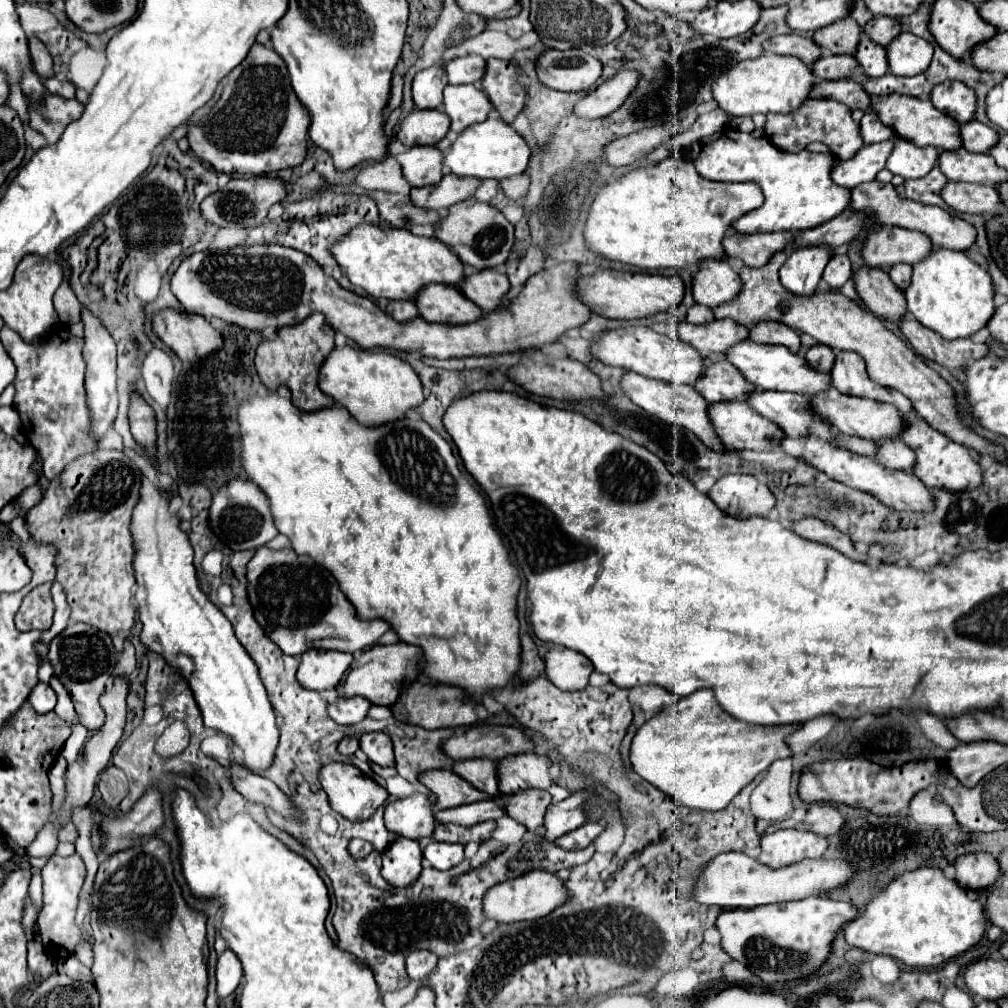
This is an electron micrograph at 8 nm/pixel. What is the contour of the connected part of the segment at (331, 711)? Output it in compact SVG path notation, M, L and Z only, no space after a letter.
M337 696L333 702L329 702L327 714L337 724L343 724L343 726L345 724L357 724L367 716L369 706L371 706L369 700L365 700L361 696L353 696L353 698Z

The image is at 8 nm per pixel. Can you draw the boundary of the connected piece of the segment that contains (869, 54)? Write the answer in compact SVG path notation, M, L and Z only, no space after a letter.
M865 34L861 36L861 40L857 44L855 60L865 70L867 76L883 76L883 74L887 74L885 48L873 44Z

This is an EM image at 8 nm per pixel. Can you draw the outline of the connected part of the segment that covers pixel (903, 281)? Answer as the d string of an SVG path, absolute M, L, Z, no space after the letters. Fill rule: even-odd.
M895 264L895 266L891 266L891 270L889 270L889 276L891 276L893 284L895 284L899 290L905 290L905 288L909 286L911 266L909 266L909 264Z

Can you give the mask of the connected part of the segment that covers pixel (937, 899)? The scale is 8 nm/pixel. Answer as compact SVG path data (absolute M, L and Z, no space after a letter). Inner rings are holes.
M917 868L895 878L893 882L889 882L887 888L875 894L865 906L865 912L859 914L855 920L851 920L843 932L845 932L845 942L853 948L871 954L887 954L907 966L929 968L929 966L939 966L949 958L975 946L985 934L985 914L983 906L977 900L969 900L967 890L957 886L957 882L949 880L939 868Z

